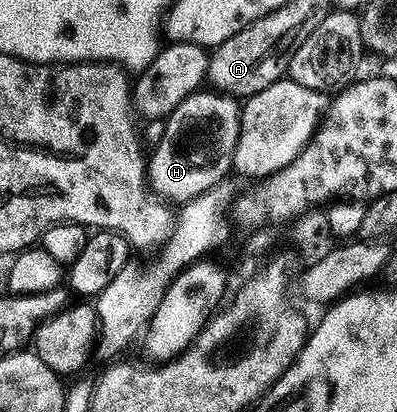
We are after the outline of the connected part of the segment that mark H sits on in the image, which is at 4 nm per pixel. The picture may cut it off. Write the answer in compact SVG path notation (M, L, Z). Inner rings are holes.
M217 92L188 95L171 114L165 117L166 135L153 147L148 158L148 186L159 199L167 203L185 204L219 185L218 182L234 165L234 149L238 139L240 106L235 99ZM182 126L218 126L218 146L214 142L202 142L198 147L190 143L186 134L178 134Z

